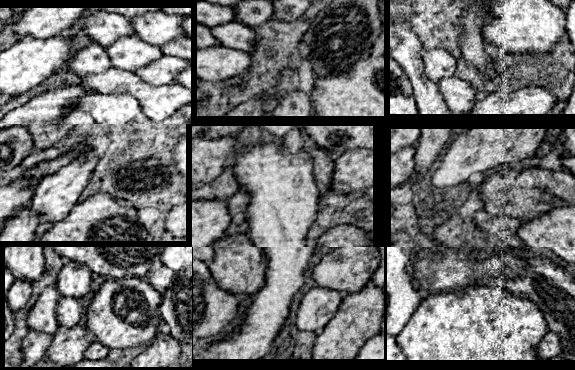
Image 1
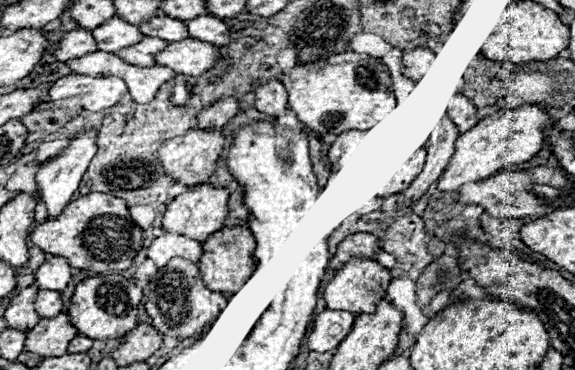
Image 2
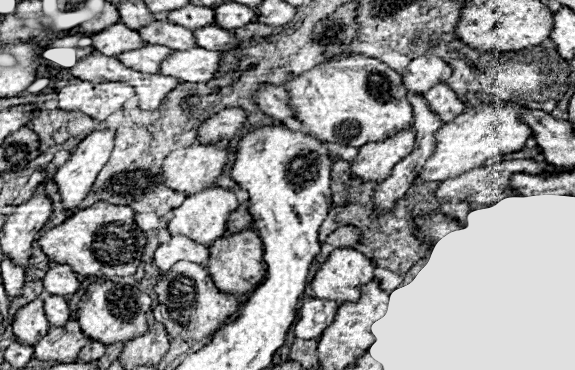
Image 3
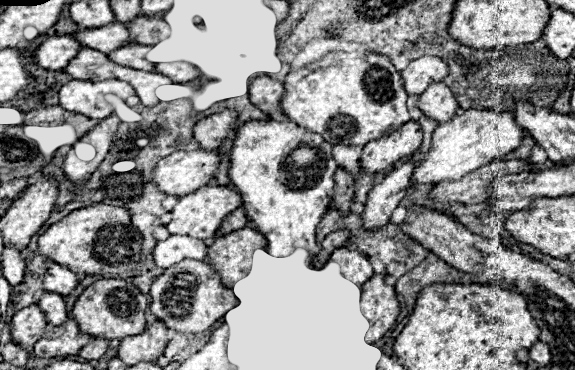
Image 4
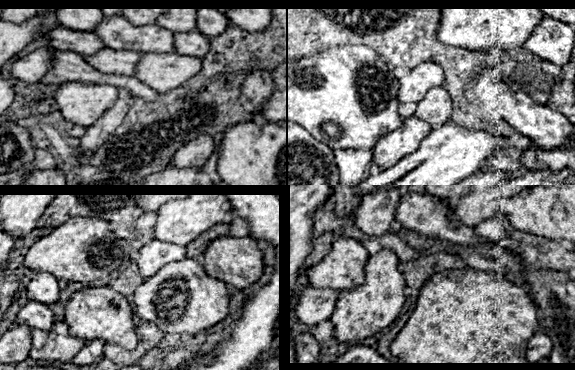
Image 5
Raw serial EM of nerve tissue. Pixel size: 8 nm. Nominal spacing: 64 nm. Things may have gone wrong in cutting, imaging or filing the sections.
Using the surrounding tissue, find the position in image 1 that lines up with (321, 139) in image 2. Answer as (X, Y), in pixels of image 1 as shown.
(328, 155)

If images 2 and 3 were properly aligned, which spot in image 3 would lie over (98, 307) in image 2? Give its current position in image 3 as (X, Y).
(109, 316)

